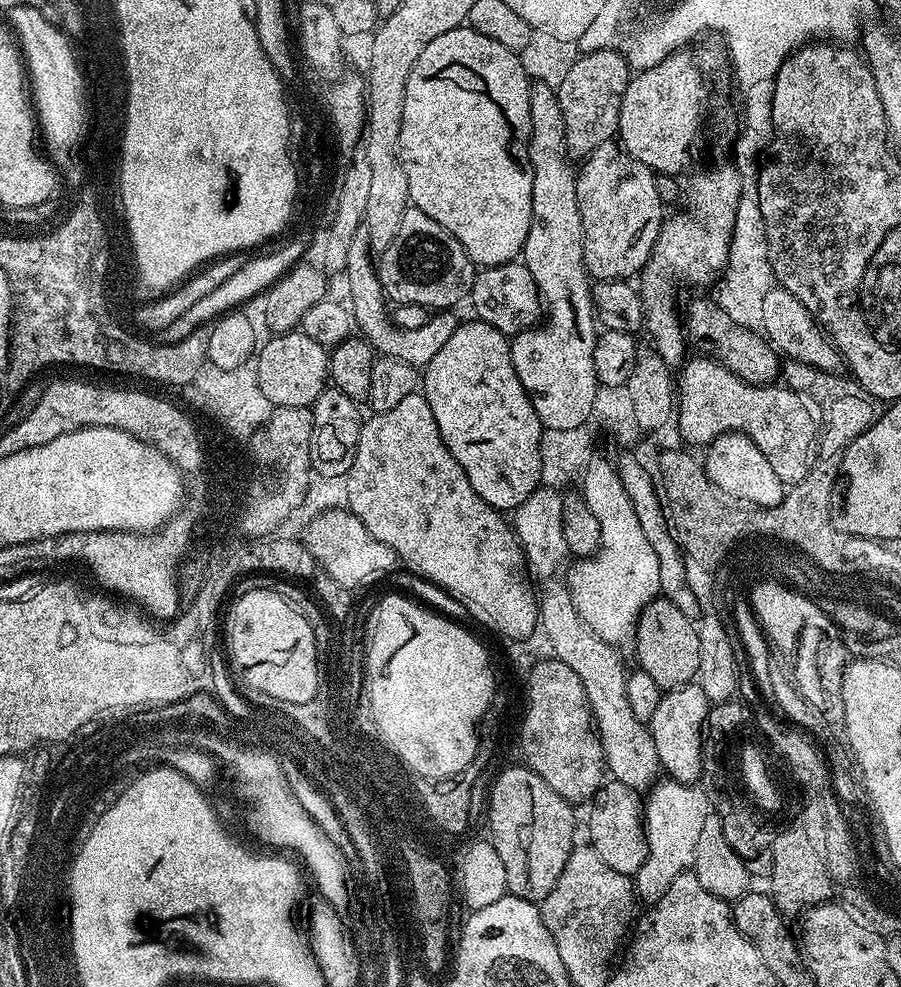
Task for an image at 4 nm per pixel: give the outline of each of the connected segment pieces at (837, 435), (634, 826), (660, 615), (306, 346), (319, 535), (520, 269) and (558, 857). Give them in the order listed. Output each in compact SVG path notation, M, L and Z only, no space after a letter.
M787 359L781 365L783 385L802 396L818 400L824 412L824 442L832 442L832 452L850 440L862 428L869 428L872 423L872 405L876 400L859 383L842 374L818 369L800 361Z
M611 779L601 785L588 806L589 845L606 866L623 876L633 877L640 872L648 857L648 835L644 830L643 805L643 799L635 789Z
M651 600L636 623L636 660L639 671L650 674L662 690L682 687L696 680L698 670L698 634L693 617L682 614L669 600Z
M299 330L282 332L259 345L254 359L257 362L258 384L262 394L277 408L298 406L311 408L313 402L320 397L329 383L329 353L314 338L306 338Z
M335 506L319 516L307 521L308 528L302 535L302 543L310 550L310 554L322 566L338 586L349 590L357 590L363 584L371 582L375 576L380 576L383 572L388 572L392 567L397 567L398 561L394 550L386 546L386 542L378 542L366 526L353 512L345 510L343 507Z
M522 262L499 264L489 268L481 267L473 275L470 285L470 300L475 319L494 326L503 336L513 337L527 328L535 328L542 320L542 301L540 291Z
M519 767L506 769L492 784L492 793L488 796L488 828L491 831L488 840L498 851L498 858L505 867L507 893L532 903L539 903L557 884L575 847L576 816L572 813L573 805L554 794L554 790L550 790L550 786L546 786L546 782L538 778L533 768Z

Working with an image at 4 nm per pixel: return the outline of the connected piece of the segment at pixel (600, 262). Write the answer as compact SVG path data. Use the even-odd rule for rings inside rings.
M609 142L598 146L589 156L583 157L576 173L578 214L582 216L584 235L584 268L593 281L622 280L635 277L648 262L652 247L666 219L664 204L660 201L660 188L652 169L635 160L619 143Z

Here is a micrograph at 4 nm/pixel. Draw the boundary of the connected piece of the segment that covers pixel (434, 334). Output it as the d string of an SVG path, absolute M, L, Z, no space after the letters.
M364 220L358 222L357 229L354 230L346 262L349 296L347 299L350 301L350 311L359 335L367 340L373 353L410 362L410 366L423 370L430 362L430 358L434 358L434 354L438 354L438 350L442 350L444 343L454 334L458 323L458 317L455 316L457 313L452 310L437 311L429 315L426 326L418 326L418 330L402 330L393 324L384 290L380 287L378 268L374 263L374 253L370 246L370 229Z

